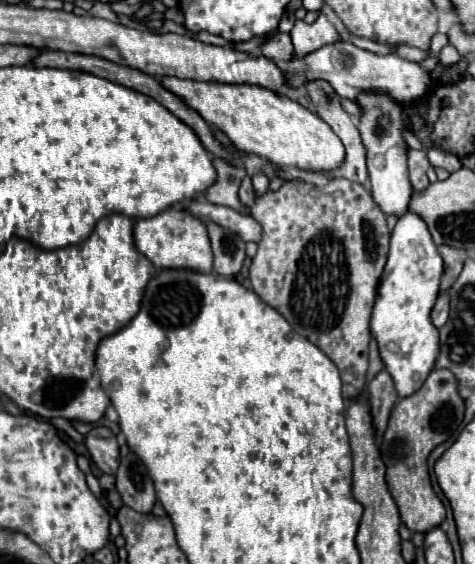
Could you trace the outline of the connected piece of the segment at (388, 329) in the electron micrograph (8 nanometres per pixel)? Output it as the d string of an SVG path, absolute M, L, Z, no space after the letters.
M411 211L399 217L391 233L391 249L373 307L371 333L379 343L381 359L401 399L421 389L439 355L439 331L431 323L431 309L439 293L441 273L443 259L431 239L427 223Z

